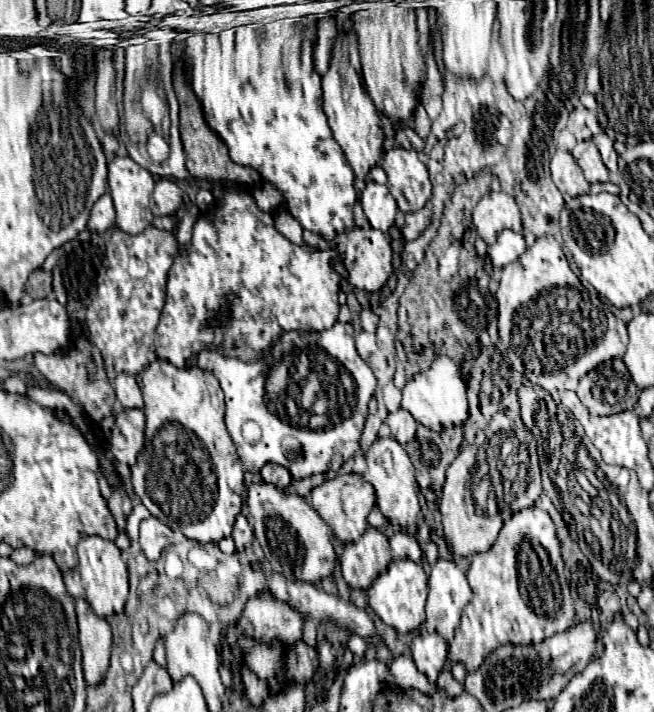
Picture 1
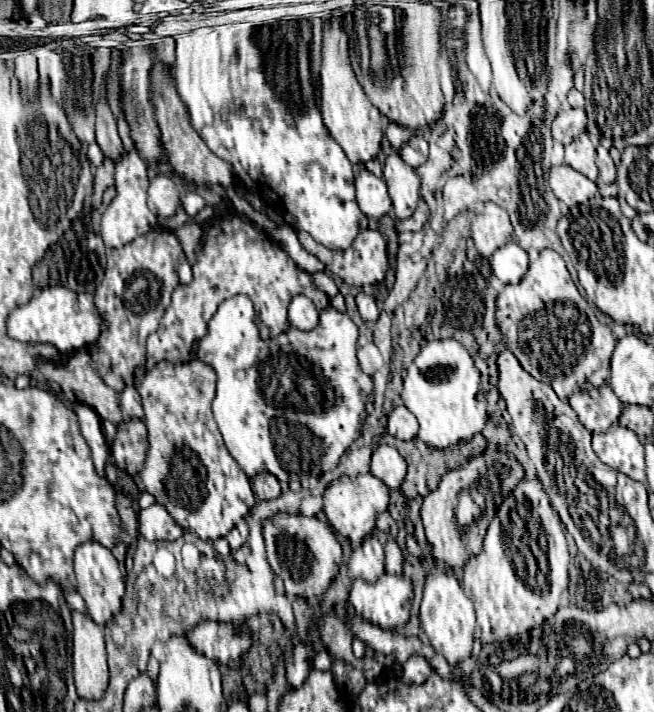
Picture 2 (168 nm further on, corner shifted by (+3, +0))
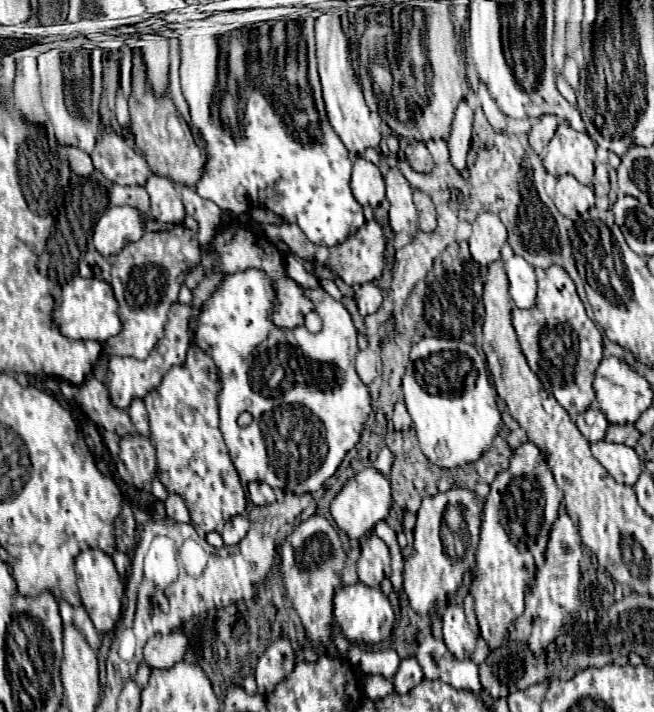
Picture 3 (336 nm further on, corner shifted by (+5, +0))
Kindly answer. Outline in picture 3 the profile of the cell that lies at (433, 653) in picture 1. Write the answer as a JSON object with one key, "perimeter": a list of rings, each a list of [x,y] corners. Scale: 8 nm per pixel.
{"perimeter":[[[404,658],[400,662],[396,676],[394,676],[394,692],[400,696],[410,692],[416,684],[422,682],[422,678],[424,678],[424,674],[422,674],[418,660],[416,658]]]}

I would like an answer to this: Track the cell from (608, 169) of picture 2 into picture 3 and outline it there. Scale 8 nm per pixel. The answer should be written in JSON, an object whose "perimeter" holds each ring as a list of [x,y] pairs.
{"perimeter":[[[596,162],[595,165],[595,181],[593,189],[597,196],[606,196],[610,190],[609,172],[607,166]]]}

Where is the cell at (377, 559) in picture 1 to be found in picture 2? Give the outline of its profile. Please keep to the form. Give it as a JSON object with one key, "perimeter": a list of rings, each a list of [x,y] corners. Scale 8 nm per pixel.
{"perimeter":[[[366,536],[362,546],[352,552],[348,560],[348,576],[350,580],[362,578],[366,582],[378,580],[385,573],[384,546],[376,536]]]}

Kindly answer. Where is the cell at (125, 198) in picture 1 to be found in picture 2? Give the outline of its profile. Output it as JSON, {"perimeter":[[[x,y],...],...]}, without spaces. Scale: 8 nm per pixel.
{"perimeter":[[[134,150],[116,162],[116,170],[114,170],[116,196],[102,216],[102,232],[100,232],[106,248],[122,248],[130,240],[150,232],[156,226],[156,216],[146,206],[146,190],[148,190],[148,174],[146,172],[148,172],[148,166]]]}

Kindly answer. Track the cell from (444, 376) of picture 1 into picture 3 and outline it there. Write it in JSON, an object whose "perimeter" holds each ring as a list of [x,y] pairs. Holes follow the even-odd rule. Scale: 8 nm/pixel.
{"perimeter":[[[438,337],[422,338],[412,346],[409,358],[406,374],[402,378],[402,389],[406,408],[412,416],[414,430],[420,442],[420,450],[432,464],[440,468],[458,468],[458,466],[476,462],[484,452],[490,450],[492,440],[502,430],[502,416],[496,406],[494,388],[490,386],[490,380],[488,380],[486,360],[470,344],[461,340]],[[439,352],[465,353],[468,360],[472,360],[472,368],[476,368],[476,384],[472,384],[472,388],[464,388],[460,396],[452,396],[452,398],[424,392],[424,388],[420,388],[420,380],[416,380],[414,362],[422,362],[422,359],[428,359],[431,354]]]}

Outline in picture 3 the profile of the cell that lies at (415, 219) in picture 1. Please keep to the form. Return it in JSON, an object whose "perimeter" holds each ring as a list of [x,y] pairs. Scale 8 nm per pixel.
{"perimeter":[[[414,190],[414,204],[418,208],[420,230],[422,232],[432,232],[436,228],[436,210],[434,210],[434,204],[432,204],[430,196],[426,196],[424,192]]]}

